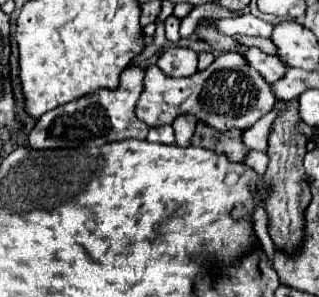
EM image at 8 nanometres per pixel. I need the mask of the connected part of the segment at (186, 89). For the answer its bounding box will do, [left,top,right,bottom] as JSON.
[135,52,275,132]

